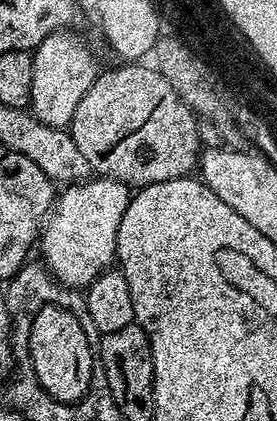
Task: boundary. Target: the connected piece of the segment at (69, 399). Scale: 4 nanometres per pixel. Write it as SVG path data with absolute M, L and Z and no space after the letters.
M42 304L36 308L28 328L27 357L31 359L36 384L61 403L78 404L92 386L95 362L83 327L62 307Z

